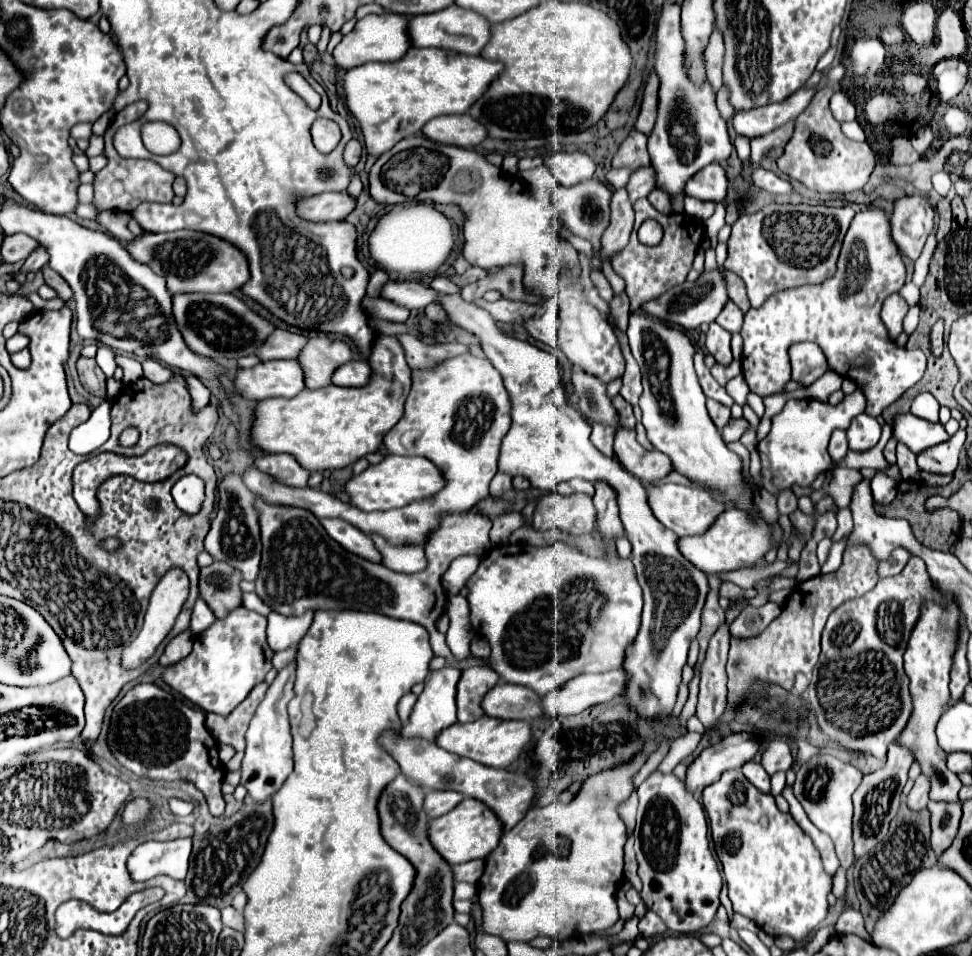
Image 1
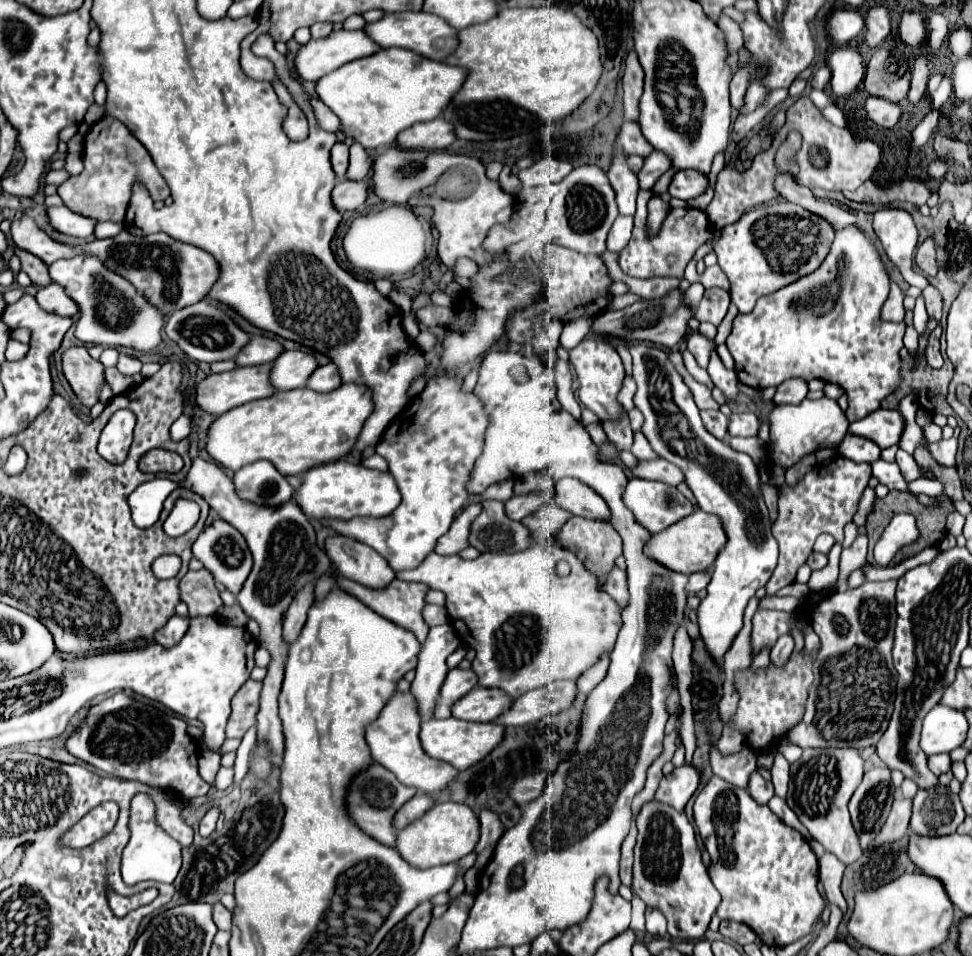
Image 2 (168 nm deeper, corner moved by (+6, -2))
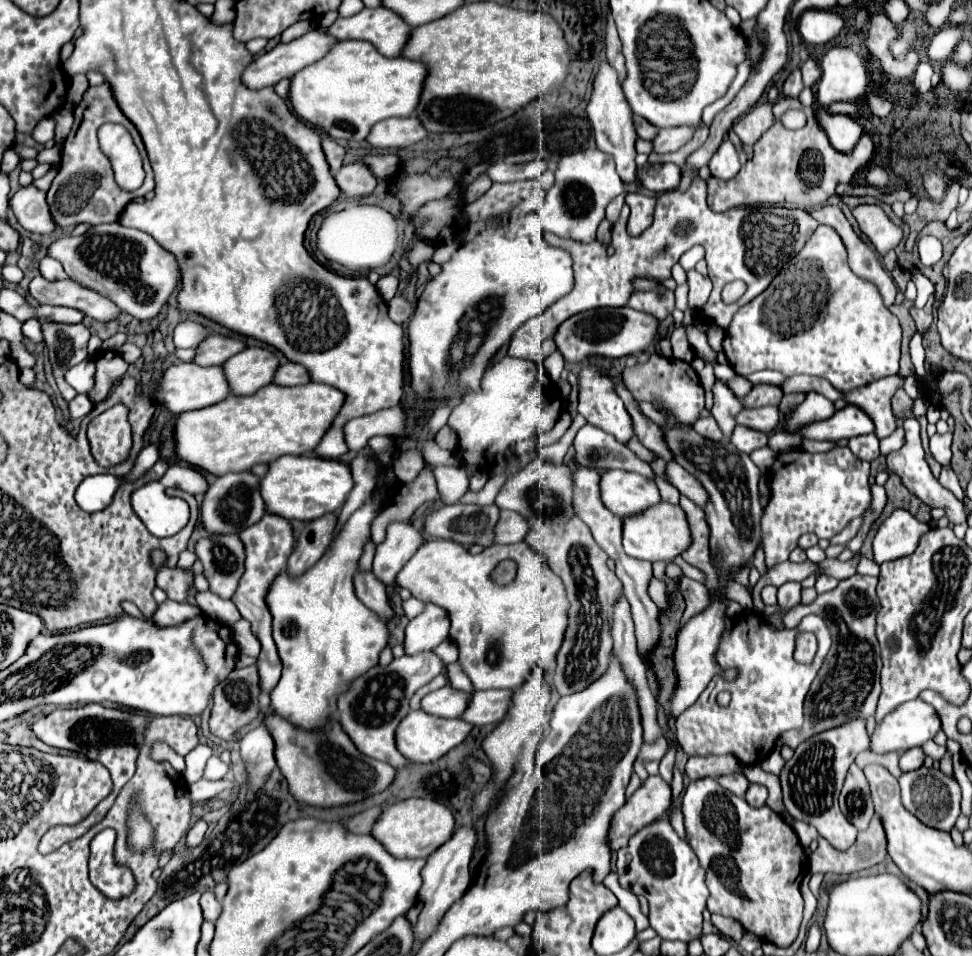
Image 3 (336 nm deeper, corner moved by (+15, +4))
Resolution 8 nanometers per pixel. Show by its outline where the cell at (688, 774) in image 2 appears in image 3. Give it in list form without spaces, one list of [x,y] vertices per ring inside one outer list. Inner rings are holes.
[[[648,776],[648,780],[634,792],[634,796],[616,812],[610,828],[612,850],[628,844],[630,836],[660,818],[672,804],[672,788],[660,776]]]

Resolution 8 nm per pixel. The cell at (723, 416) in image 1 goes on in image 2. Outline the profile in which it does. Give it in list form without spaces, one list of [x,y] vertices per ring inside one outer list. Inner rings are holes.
[[[703,410],[701,412],[701,418],[703,418],[703,424],[705,428],[719,440],[725,440],[729,436],[727,432],[727,424],[729,424],[729,418],[723,416],[719,410]]]

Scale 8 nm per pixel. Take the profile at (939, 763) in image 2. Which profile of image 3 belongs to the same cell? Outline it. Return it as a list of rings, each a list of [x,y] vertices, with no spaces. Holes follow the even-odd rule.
[[[910,748],[908,752],[902,752],[900,754],[900,768],[902,772],[908,772],[908,770],[918,770],[920,766],[924,766],[924,750],[922,748]]]

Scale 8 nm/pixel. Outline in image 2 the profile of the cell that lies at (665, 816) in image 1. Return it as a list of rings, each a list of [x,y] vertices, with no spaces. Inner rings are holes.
[[[651,800],[641,808],[637,828],[639,836],[635,844],[631,890],[647,906],[655,906],[665,914],[667,932],[671,938],[703,938],[715,914],[715,908],[719,906],[719,892],[707,876],[707,866],[701,860],[691,822],[683,812],[677,812],[665,804]]]

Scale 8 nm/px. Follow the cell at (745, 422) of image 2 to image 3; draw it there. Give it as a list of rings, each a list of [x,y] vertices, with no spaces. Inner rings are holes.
[[[742,408],[736,414],[736,424],[760,430],[760,432],[772,432],[780,424],[780,412],[778,408]]]

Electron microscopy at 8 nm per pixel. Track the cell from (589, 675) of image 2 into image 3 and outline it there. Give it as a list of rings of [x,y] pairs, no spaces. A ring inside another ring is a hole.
[[[576,516],[562,524],[534,526],[526,536],[526,542],[534,550],[542,552],[552,572],[564,580],[570,600],[570,622],[568,636],[558,652],[554,686],[558,694],[580,692],[600,678],[608,668],[608,652],[612,650],[612,604],[616,602],[616,592],[622,592],[622,584],[606,566],[608,554],[596,544],[590,528]]]

